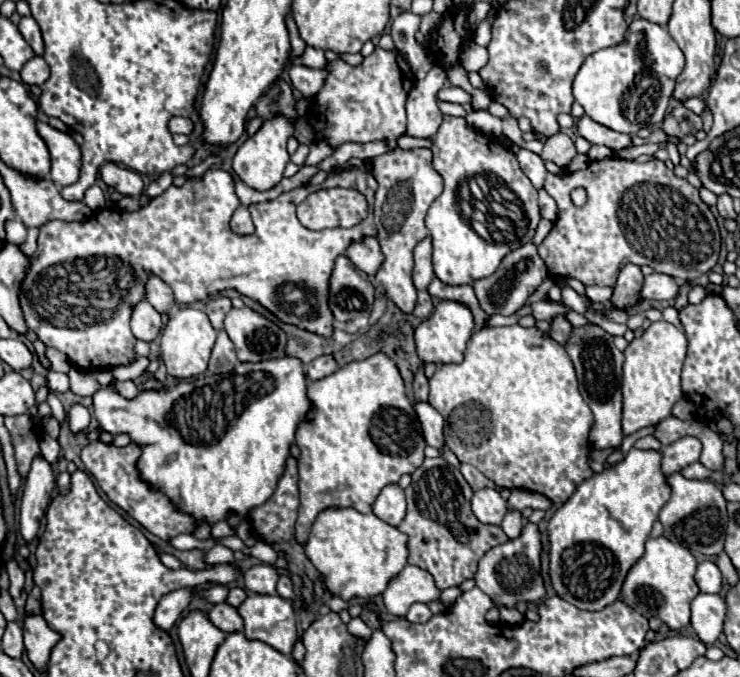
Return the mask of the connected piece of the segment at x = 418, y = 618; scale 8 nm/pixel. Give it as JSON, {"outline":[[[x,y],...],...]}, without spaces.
{"outline":[[[414,603],[414,605],[410,607],[410,611],[406,613],[406,619],[408,619],[410,623],[426,623],[430,617],[432,617],[432,611],[428,609],[426,603]]]}

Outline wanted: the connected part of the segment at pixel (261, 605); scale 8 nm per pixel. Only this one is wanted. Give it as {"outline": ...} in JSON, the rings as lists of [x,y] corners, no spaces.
{"outline":[[[250,593],[238,613],[244,619],[244,635],[248,639],[264,641],[276,651],[290,655],[296,643],[296,619],[290,599]]]}

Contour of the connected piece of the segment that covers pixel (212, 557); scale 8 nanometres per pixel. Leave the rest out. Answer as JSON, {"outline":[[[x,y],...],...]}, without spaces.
{"outline":[[[216,544],[204,555],[204,561],[209,564],[232,563],[234,561],[234,552],[220,544]]]}

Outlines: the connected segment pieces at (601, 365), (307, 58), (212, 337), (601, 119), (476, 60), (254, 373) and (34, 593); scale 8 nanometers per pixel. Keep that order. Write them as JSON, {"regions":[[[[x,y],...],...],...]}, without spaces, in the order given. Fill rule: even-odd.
{"regions":[[[[584,325],[584,327],[572,327],[572,333],[564,345],[566,353],[570,355],[578,383],[580,383],[580,395],[588,403],[588,407],[594,413],[596,425],[590,431],[590,443],[594,449],[606,449],[606,447],[618,447],[622,443],[622,363],[624,353],[616,349],[614,337],[608,335],[604,329],[596,325]]],[[[306,47],[306,51],[302,53],[302,57],[298,57],[298,63],[306,65],[306,67],[324,67],[328,61],[326,61],[322,49]]],[[[176,309],[170,313],[170,321],[166,323],[162,335],[160,335],[160,349],[162,349],[162,361],[166,365],[168,375],[176,379],[188,379],[196,377],[206,371],[212,345],[216,341],[216,331],[210,325],[210,319],[200,309]]],[[[642,17],[634,19],[622,43],[600,49],[582,63],[574,79],[574,97],[596,123],[620,133],[638,133],[642,127],[660,125],[672,97],[676,77],[684,69],[684,55],[670,33]]],[[[470,43],[460,53],[460,65],[466,71],[480,71],[488,63],[488,51],[486,47],[480,47],[476,43]]],[[[280,357],[280,359],[268,359],[268,361],[258,361],[258,363],[240,363],[234,367],[232,373],[228,375],[202,375],[196,377],[192,381],[180,381],[174,389],[164,389],[164,391],[140,391],[140,395],[132,401],[124,399],[122,395],[118,395],[116,391],[108,391],[108,389],[100,389],[94,393],[94,415],[98,419],[98,425],[102,431],[110,431],[112,435],[118,433],[128,433],[132,437],[134,443],[138,443],[142,447],[142,457],[138,459],[138,471],[140,477],[150,483],[156,489],[162,489],[168,499],[172,503],[176,503],[178,509],[194,515],[194,519],[198,523],[206,521],[206,523],[216,523],[226,519],[228,511],[238,511],[242,517],[248,517],[248,511],[256,505],[262,505],[276,489],[276,483],[280,479],[280,475],[284,473],[286,467],[286,459],[290,457],[290,445],[294,443],[294,433],[300,425],[300,421],[306,417],[306,413],[310,411],[310,399],[306,393],[306,373],[304,373],[304,363],[298,357]]],[[[34,585],[34,589],[28,593],[26,599],[26,615],[38,615],[42,611],[40,607],[40,589]]]]}

